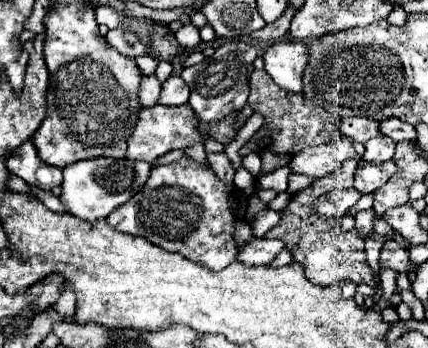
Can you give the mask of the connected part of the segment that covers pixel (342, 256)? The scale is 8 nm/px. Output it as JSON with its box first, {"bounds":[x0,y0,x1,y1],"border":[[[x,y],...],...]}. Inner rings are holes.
{"bounds":[266,189,376,291],"border":[[[304,189],[300,193],[294,193],[290,203],[280,211],[280,223],[272,227],[266,237],[268,239],[282,239],[286,249],[292,253],[294,261],[298,261],[304,267],[306,279],[318,285],[338,285],[340,281],[354,281],[356,285],[366,283],[374,291],[376,287],[376,277],[374,271],[370,269],[364,253],[364,237],[352,229],[352,231],[342,231],[340,219],[338,217],[324,217],[316,213],[312,207],[316,189]],[[334,223],[334,225],[332,225]],[[334,227],[334,231],[330,231]]]}

